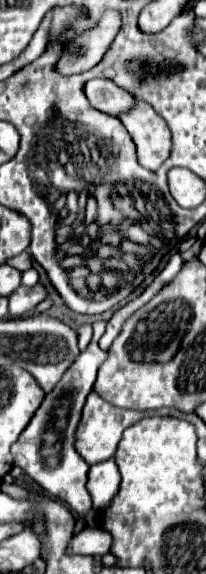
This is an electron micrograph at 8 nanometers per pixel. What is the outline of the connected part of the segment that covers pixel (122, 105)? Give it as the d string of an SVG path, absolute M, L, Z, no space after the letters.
M104 78L88 81L85 85L85 95L93 108L111 116L129 110L129 106L133 104L133 96L129 92Z

